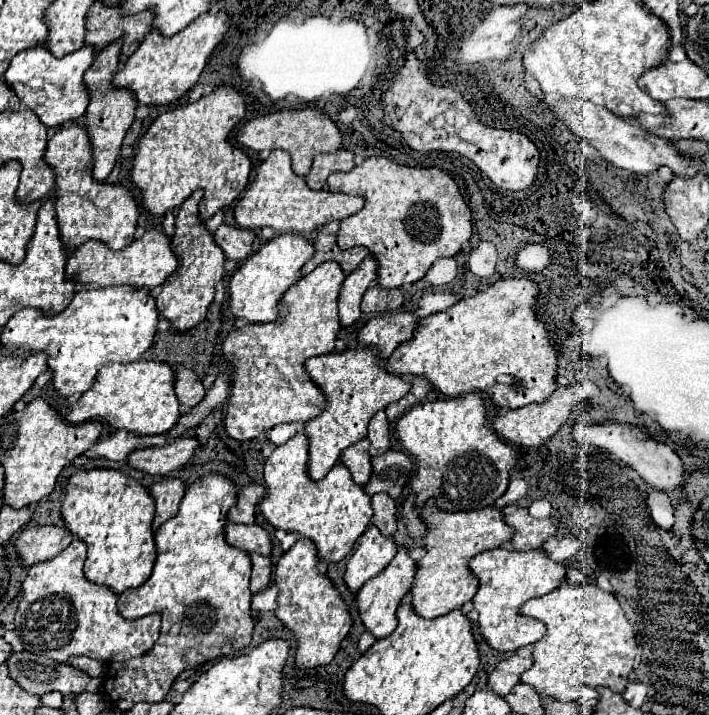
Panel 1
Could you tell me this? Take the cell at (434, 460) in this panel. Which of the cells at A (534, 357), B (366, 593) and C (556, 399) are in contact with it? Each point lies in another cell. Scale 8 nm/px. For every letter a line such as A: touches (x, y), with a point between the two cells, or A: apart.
A: touches (465, 393)
B: apart
C: touches (501, 436)

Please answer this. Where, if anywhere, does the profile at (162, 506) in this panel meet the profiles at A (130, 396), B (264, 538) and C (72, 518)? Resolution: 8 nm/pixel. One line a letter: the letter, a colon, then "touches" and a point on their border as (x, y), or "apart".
A: apart
B: apart
C: touches (154, 508)

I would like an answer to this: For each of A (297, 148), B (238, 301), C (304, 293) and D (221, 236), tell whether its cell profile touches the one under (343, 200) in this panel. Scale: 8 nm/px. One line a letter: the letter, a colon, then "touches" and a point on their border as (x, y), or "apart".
A: touches (291, 160)
B: touches (288, 232)
C: apart
D: touches (246, 227)

